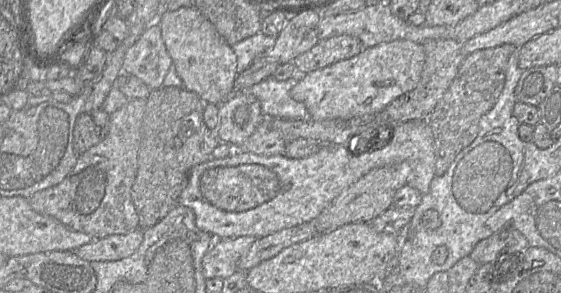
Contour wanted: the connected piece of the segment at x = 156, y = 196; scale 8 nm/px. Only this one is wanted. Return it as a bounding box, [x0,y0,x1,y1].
[131,87,220,229]

